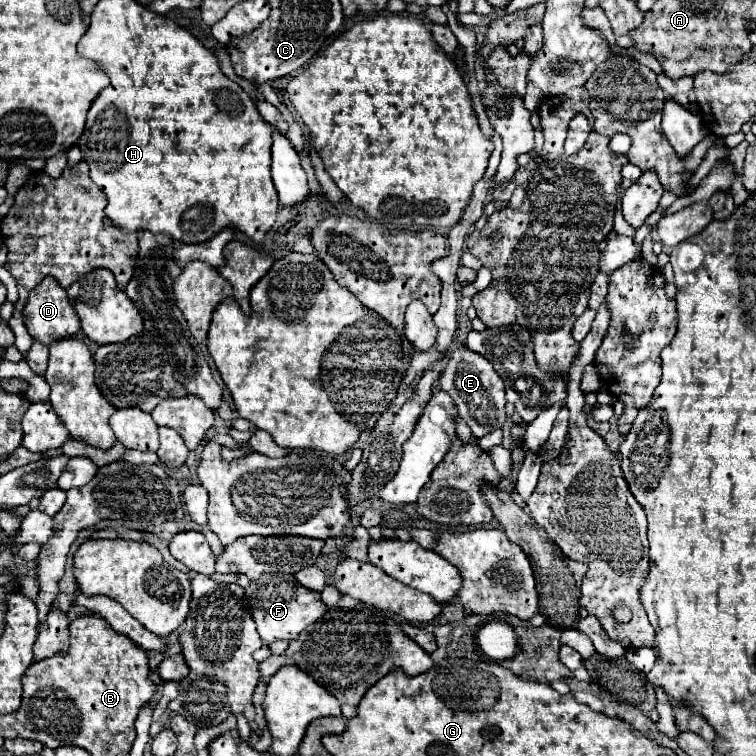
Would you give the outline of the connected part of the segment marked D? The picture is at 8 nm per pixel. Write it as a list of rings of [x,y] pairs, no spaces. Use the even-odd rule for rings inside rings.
[[[44,278],[28,296],[26,308],[24,308],[24,324],[28,328],[28,334],[40,342],[40,344],[52,344],[52,340],[60,340],[64,336],[74,336],[80,330],[80,320],[66,296],[66,290],[60,288],[60,284],[52,278]]]

